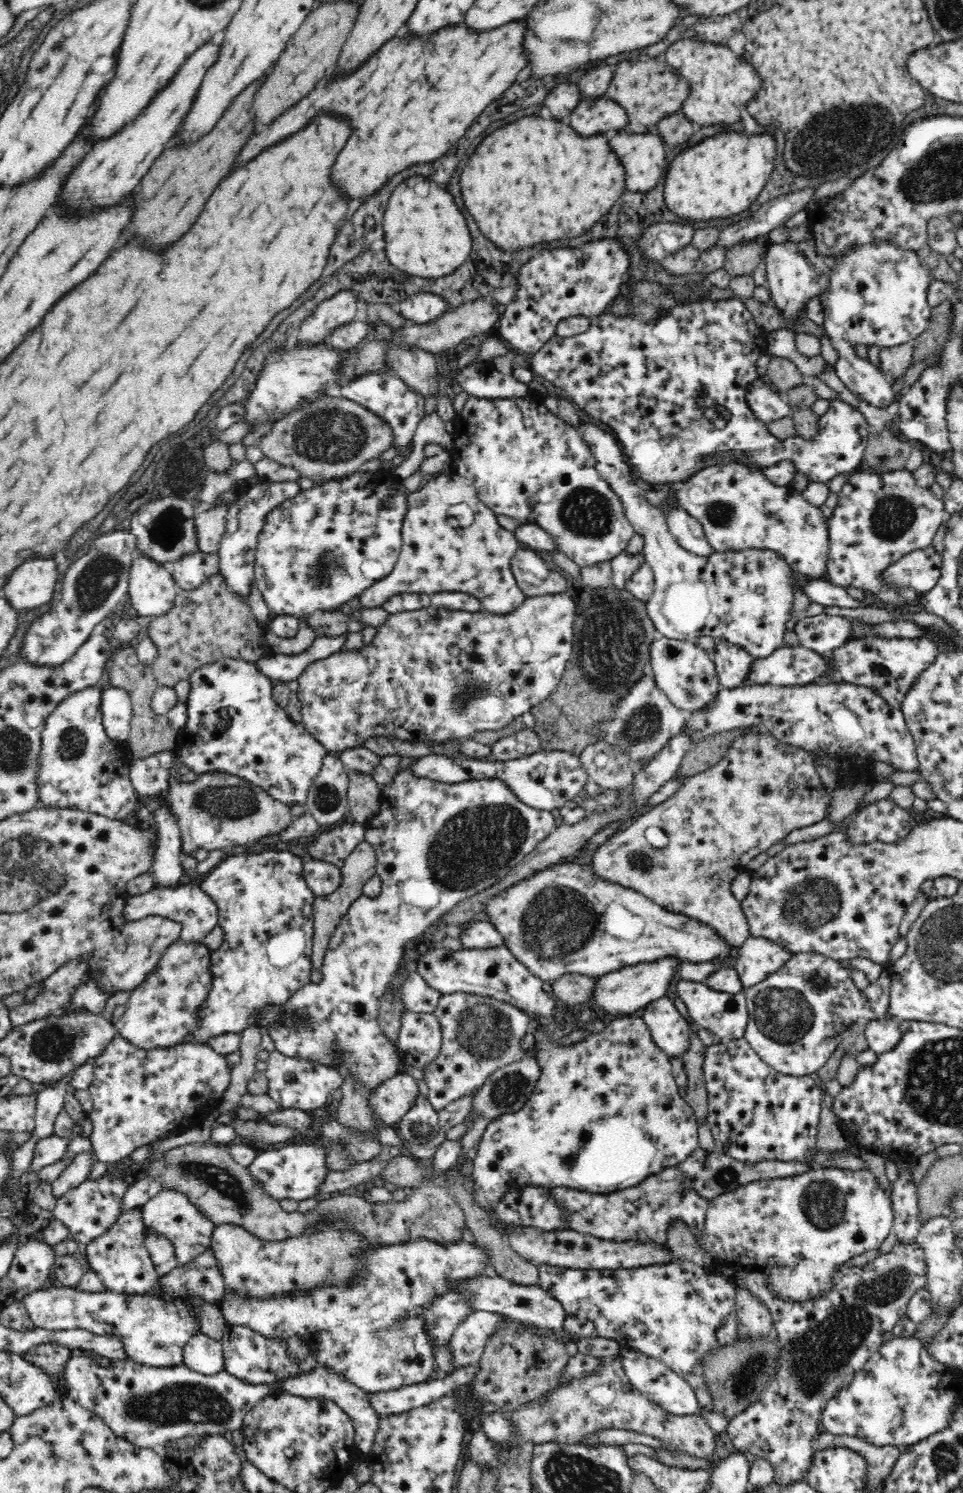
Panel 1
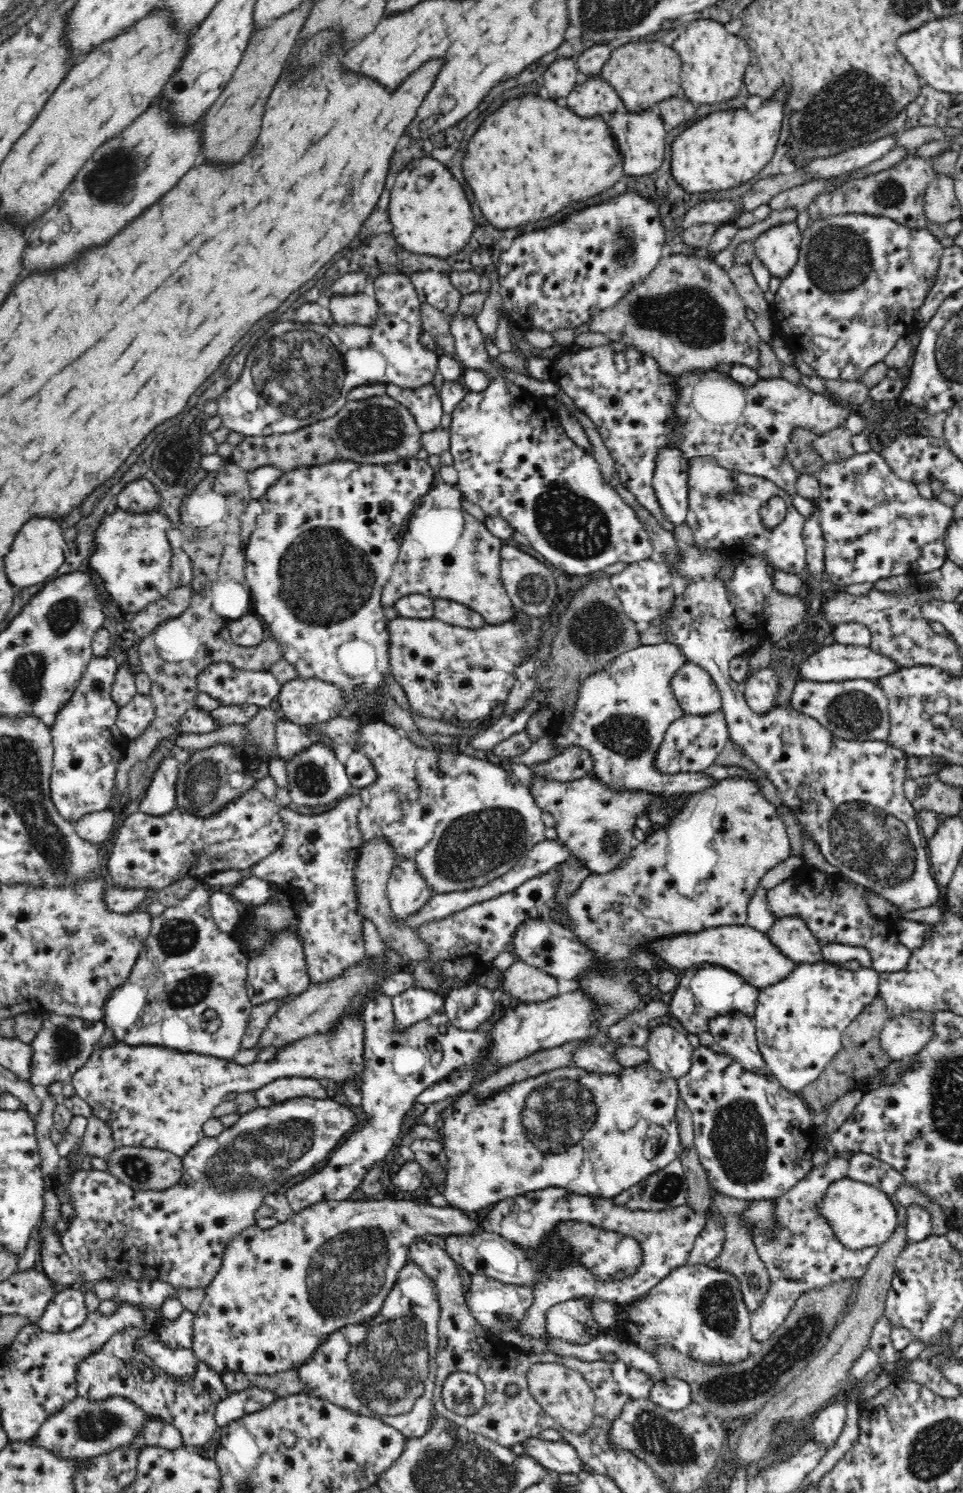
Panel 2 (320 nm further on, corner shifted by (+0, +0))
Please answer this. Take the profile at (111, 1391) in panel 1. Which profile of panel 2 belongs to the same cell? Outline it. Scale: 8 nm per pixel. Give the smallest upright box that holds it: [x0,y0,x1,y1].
[29,1396,154,1461]

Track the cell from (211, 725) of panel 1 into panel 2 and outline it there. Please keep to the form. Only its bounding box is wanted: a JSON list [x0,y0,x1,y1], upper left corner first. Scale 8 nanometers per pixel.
[198,661,281,709]

